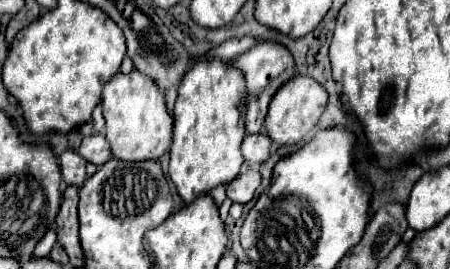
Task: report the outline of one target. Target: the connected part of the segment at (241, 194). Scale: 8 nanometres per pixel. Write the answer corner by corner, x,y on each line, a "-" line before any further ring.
245,168
237,180
229,182
227,184
227,196
233,200
233,202
243,202
247,204
253,196
255,196
255,190
259,188
261,184
261,174
257,168

